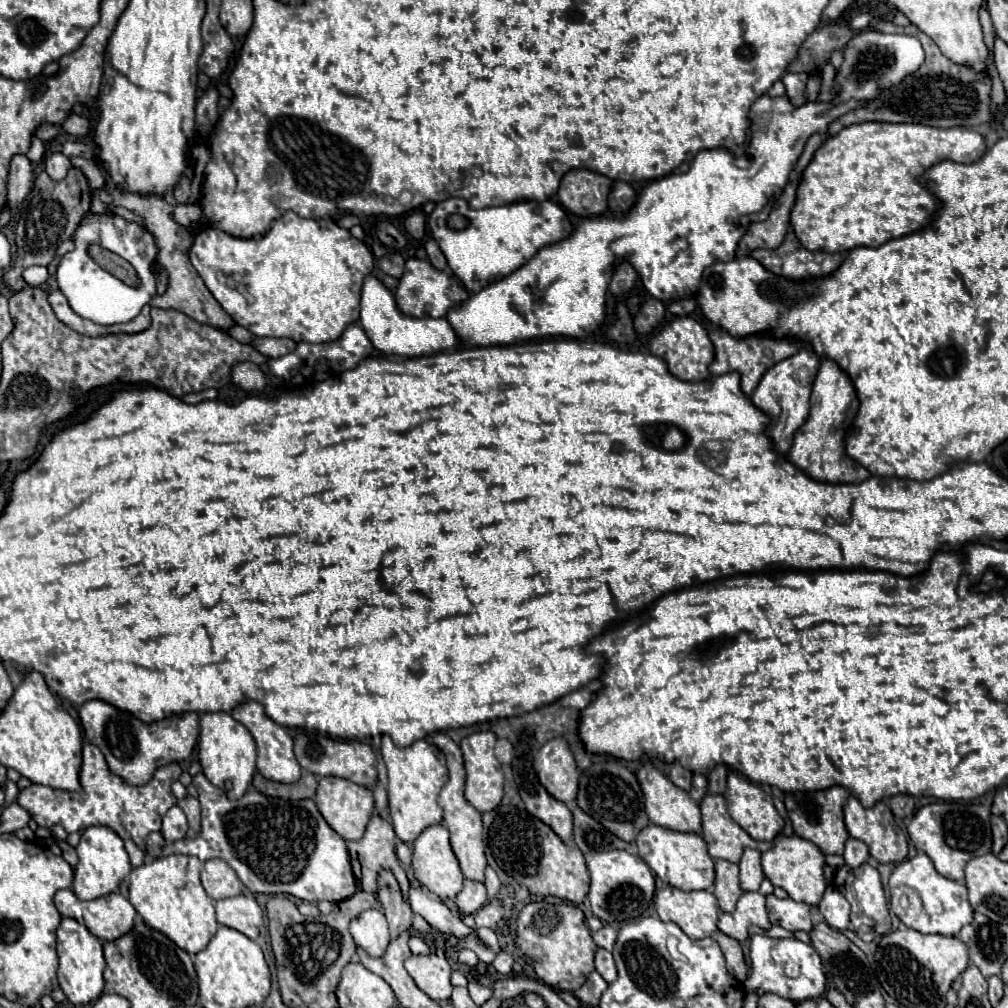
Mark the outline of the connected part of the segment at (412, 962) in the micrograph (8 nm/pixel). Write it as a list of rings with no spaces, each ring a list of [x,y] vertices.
[[[436,953],[428,955],[412,955],[406,959],[406,971],[414,979],[420,991],[424,991],[430,999],[444,1003],[450,999],[452,985],[450,985],[450,973],[452,967],[446,961],[446,957],[438,957]]]

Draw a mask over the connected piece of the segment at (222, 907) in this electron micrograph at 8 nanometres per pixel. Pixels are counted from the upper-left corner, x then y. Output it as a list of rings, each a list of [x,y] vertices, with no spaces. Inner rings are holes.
[[[236,895],[236,897],[216,901],[214,909],[216,909],[216,921],[220,925],[232,927],[250,939],[258,937],[264,915],[262,915],[262,909],[256,903],[256,899]]]

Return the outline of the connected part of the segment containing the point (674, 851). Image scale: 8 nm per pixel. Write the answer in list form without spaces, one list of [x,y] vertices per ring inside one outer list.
[[[648,825],[638,833],[636,845],[638,855],[664,883],[684,891],[710,889],[714,885],[714,859],[708,855],[708,845],[700,833],[682,833],[658,825]]]

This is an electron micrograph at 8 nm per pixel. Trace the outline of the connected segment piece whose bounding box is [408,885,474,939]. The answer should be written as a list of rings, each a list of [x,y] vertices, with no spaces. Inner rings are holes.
[[[410,885],[408,903],[414,913],[420,913],[434,929],[442,933],[450,933],[456,939],[464,939],[468,933],[474,933],[474,929],[466,927],[458,915],[454,915],[442,901],[438,901],[434,893],[422,885]]]

